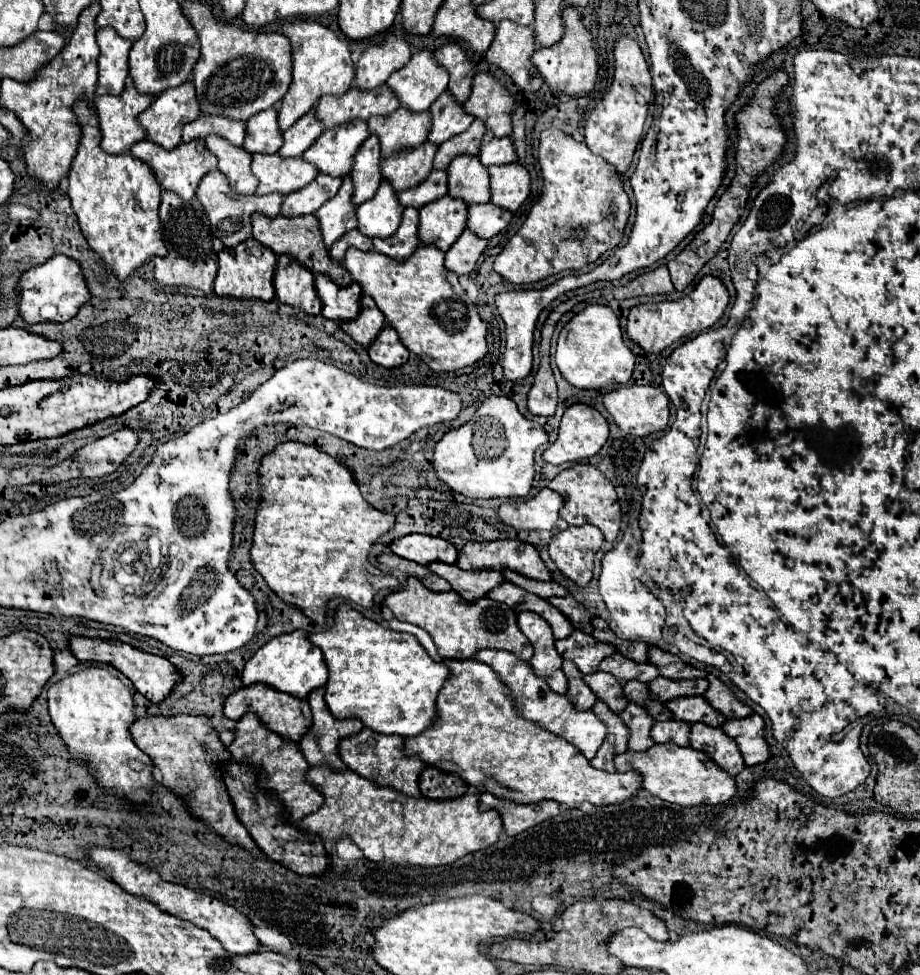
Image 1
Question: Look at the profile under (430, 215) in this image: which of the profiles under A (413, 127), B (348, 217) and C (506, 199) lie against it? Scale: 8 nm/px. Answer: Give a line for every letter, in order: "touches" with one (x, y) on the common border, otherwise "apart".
A: apart
B: apart
C: apart

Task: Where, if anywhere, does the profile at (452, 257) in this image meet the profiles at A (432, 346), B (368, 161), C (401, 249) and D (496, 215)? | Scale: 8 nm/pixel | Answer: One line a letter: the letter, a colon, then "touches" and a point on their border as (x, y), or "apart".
A: touches (446, 268)
B: apart
C: apart
D: touches (477, 234)

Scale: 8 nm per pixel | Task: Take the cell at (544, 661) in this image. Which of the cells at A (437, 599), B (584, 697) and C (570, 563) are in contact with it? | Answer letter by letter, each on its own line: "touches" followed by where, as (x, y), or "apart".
A: touches (525, 636)
B: touches (565, 676)
C: apart

